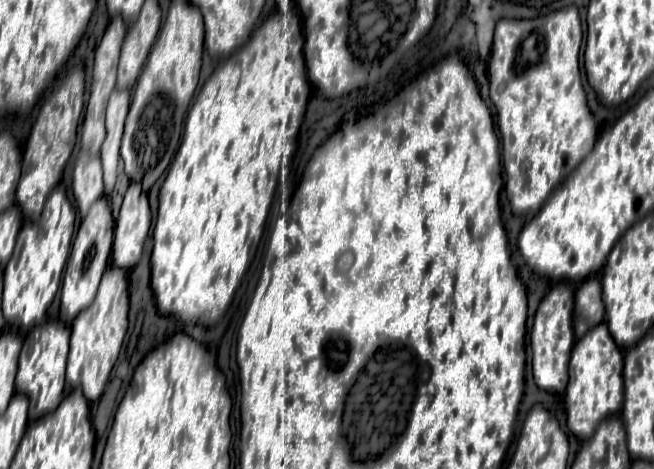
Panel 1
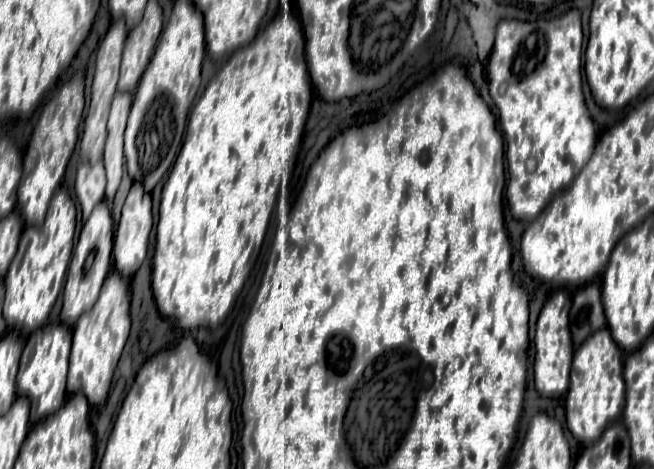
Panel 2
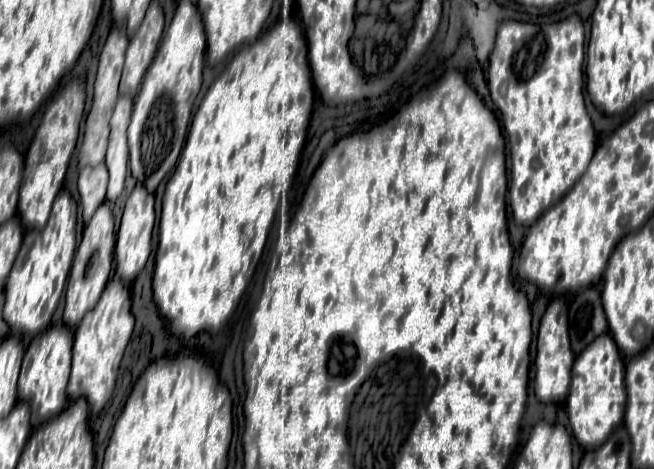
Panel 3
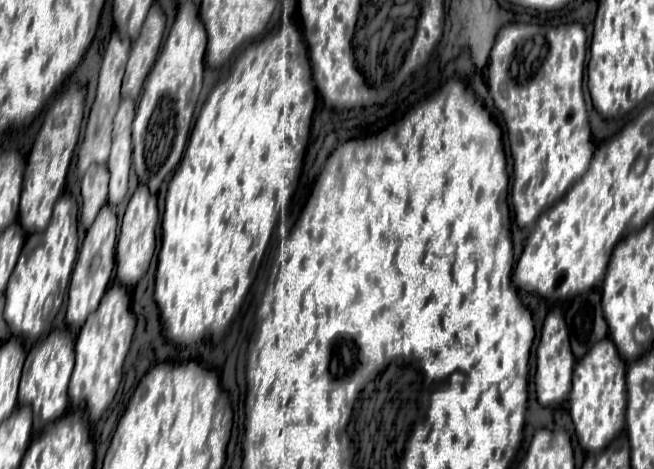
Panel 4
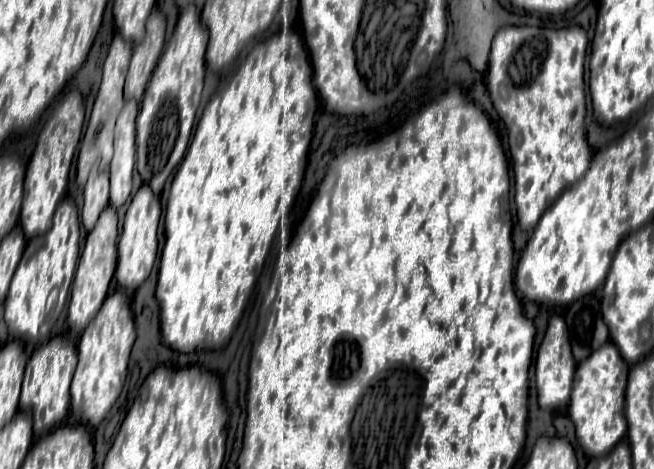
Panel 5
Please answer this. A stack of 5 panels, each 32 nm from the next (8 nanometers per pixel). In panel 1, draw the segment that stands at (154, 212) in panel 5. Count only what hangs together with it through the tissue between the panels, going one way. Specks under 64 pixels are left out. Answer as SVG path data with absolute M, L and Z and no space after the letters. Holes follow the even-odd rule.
M130 182L114 228L114 244L112 244L114 266L124 270L132 270L136 266L150 230L150 222L152 216L148 198L138 182Z

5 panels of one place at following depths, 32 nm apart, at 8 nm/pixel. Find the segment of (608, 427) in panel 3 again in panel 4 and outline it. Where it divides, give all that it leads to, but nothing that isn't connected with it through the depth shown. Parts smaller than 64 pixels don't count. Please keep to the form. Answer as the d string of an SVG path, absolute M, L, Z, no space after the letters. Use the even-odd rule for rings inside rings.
M610 338L600 340L574 366L574 380L568 400L568 412L576 430L576 438L586 452L604 450L610 440L624 428L626 410L626 362Z

